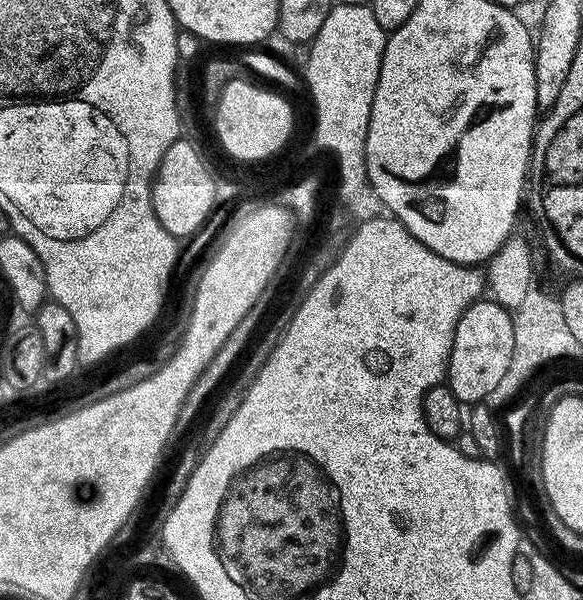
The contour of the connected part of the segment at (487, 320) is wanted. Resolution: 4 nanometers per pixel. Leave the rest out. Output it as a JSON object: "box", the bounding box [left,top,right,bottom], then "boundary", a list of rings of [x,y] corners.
{"box":[446,298,513,405],"boundary":[[[480,298],[461,317],[453,337],[453,349],[447,362],[446,386],[464,405],[479,405],[497,389],[509,361],[513,361],[512,312],[490,298]]]}

